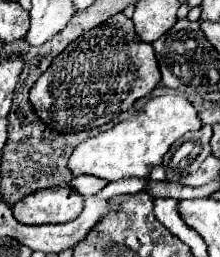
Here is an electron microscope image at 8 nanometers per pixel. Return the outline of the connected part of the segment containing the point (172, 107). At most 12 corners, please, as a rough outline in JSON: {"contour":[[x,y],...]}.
{"contour":[[184,96],[78,144],[74,176],[146,178],[202,120]]}

